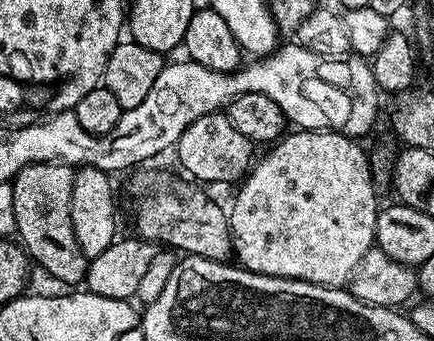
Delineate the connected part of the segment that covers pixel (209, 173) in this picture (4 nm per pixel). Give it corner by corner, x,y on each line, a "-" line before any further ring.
219,112
200,116
200,120
192,120
192,124
184,128
184,136
180,136
176,155
178,154
179,164
187,170
185,173
195,183
234,181
237,183
251,169
256,158
254,150
255,143
250,142
248,136
244,136
244,132
234,128
232,120
226,117
225,113

